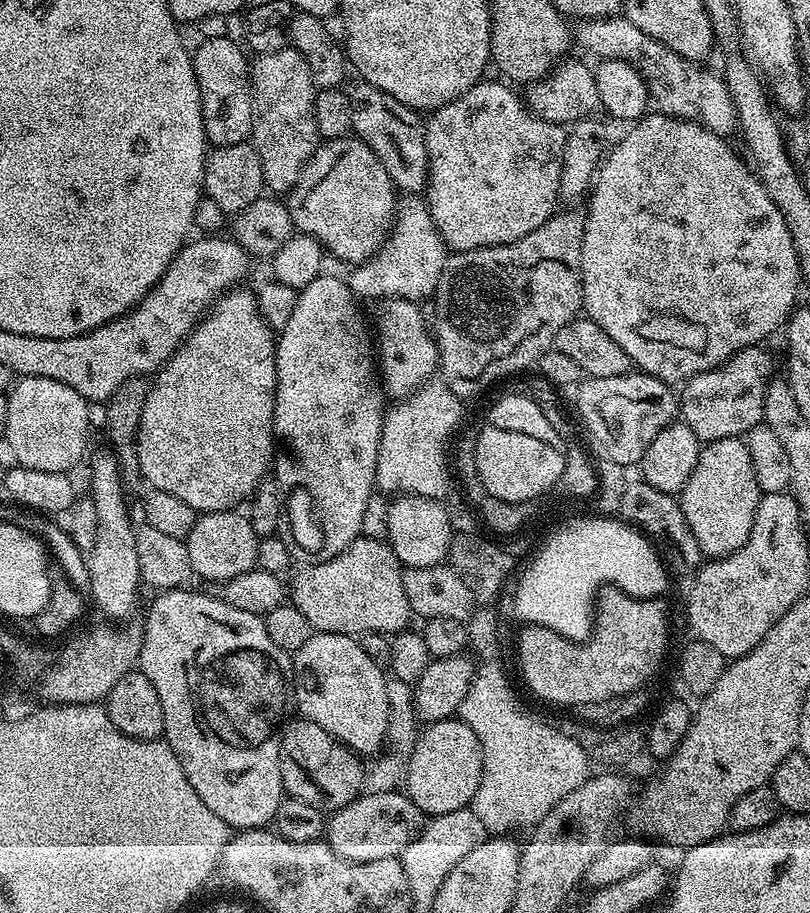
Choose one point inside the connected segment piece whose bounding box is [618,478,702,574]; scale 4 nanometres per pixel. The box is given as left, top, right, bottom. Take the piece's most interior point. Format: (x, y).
(658, 515)

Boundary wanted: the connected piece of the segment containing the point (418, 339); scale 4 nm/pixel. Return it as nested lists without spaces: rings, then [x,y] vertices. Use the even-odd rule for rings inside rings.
[[[396,296],[392,299],[381,299],[378,306],[380,309],[376,312],[374,336],[378,341],[378,372],[382,377],[382,387],[389,397],[403,398],[422,387],[424,381],[437,371],[438,357],[434,332],[425,313],[424,316],[420,313],[421,305],[415,300],[404,300],[402,297]]]

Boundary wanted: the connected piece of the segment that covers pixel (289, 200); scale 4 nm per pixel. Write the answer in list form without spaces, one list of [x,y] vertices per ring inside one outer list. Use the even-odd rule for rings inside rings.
[[[349,134],[338,138],[337,140],[324,140],[323,143],[317,147],[315,154],[304,163],[304,169],[302,174],[298,178],[298,182],[292,189],[286,193],[286,203],[290,214],[292,215],[292,226],[297,233],[312,236],[316,241],[320,243],[321,249],[325,253],[328,252],[332,256],[337,256],[340,260],[345,260],[349,266],[357,266],[363,264],[364,261],[371,259],[373,255],[384,245],[384,241],[389,236],[389,232],[392,231],[393,224],[397,217],[397,207],[398,207],[398,189],[396,185],[392,183],[390,175],[386,172],[385,166],[382,166],[382,162],[379,158],[375,156],[374,150],[366,144],[365,141],[357,139],[355,135]]]

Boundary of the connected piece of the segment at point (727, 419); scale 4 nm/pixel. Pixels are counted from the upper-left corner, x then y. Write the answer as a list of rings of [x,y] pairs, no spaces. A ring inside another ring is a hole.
[[[760,346],[743,348],[736,352],[724,364],[719,364],[714,370],[706,370],[694,378],[685,380],[678,392],[678,416],[683,424],[690,426],[694,434],[702,442],[721,440],[731,436],[743,437],[751,428],[761,427],[764,418],[764,389],[769,380],[773,379],[772,356]]]

